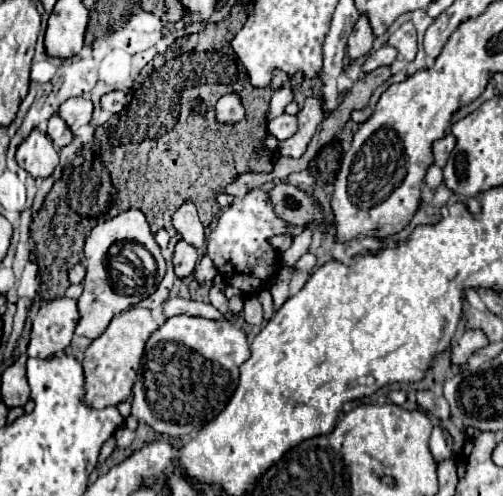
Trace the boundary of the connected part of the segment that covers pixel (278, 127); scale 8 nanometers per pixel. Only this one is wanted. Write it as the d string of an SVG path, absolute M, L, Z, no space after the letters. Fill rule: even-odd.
M281 114L279 118L269 122L269 132L277 138L277 140L287 140L289 136L293 136L297 132L297 116L289 116L289 114Z

